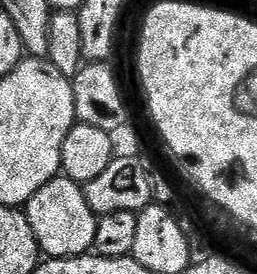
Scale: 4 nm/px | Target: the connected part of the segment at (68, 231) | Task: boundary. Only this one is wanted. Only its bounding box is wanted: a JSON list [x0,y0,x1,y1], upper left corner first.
[26,176,97,258]

